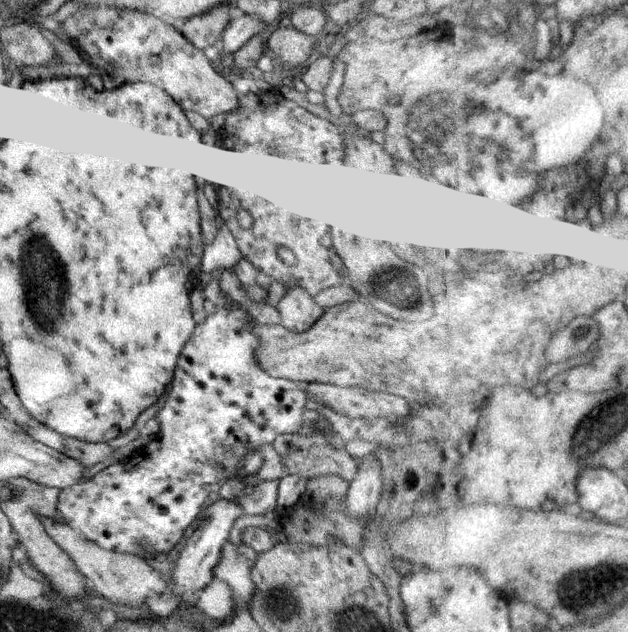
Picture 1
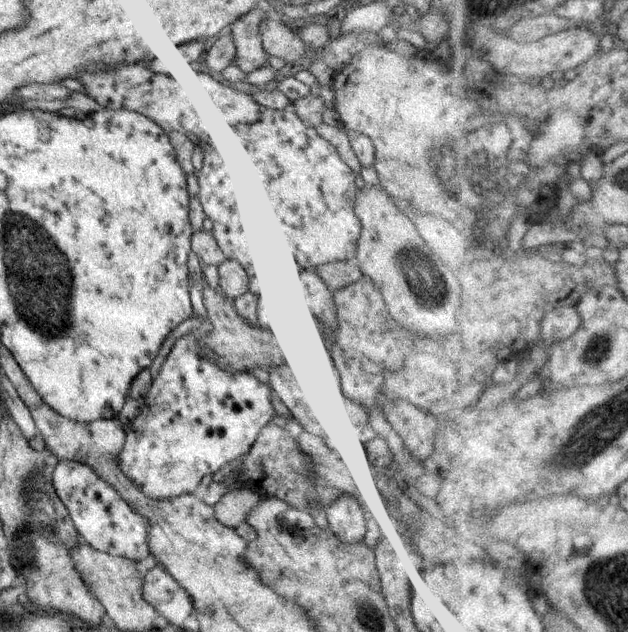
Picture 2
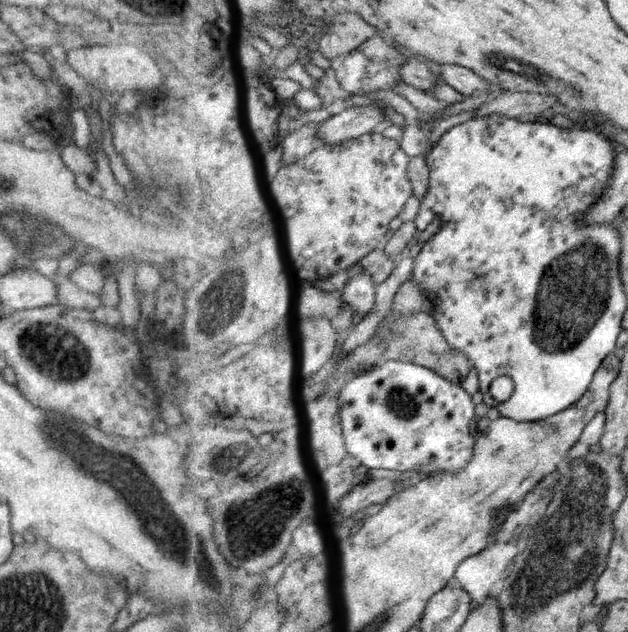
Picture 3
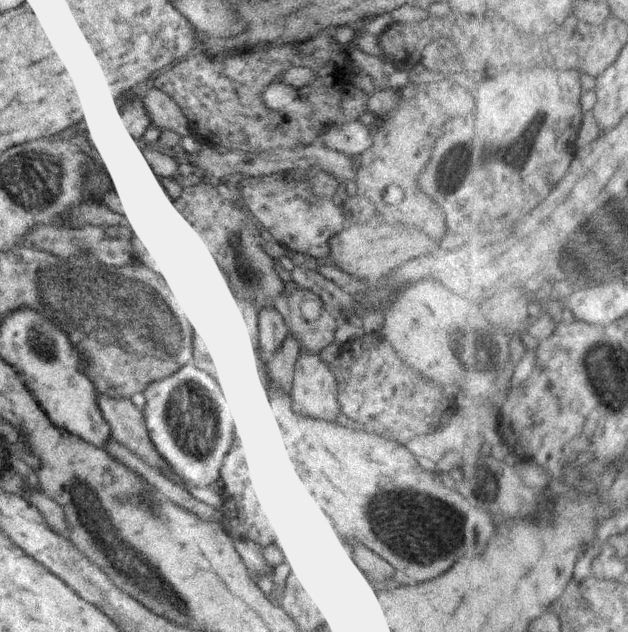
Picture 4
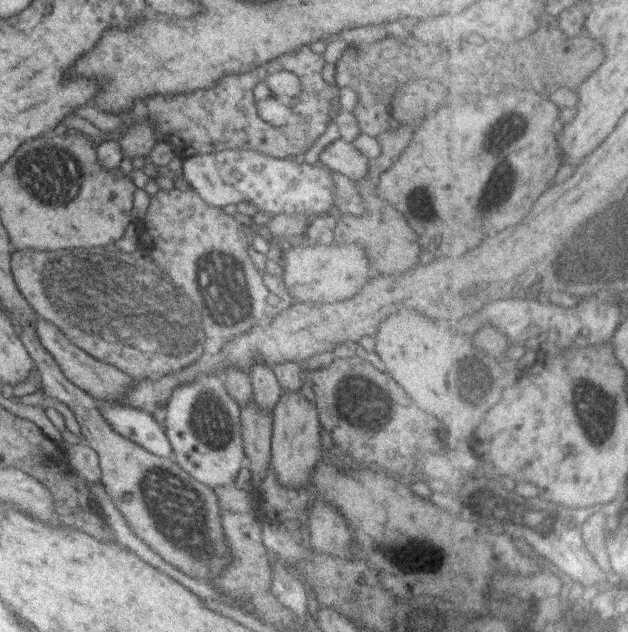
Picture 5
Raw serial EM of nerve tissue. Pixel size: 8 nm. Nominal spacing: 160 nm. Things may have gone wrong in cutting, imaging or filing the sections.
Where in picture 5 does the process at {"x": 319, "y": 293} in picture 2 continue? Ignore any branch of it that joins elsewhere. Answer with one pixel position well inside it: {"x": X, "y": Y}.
{"x": 296, "y": 432}

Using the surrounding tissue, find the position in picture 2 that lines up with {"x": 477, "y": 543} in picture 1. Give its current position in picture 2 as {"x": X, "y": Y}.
{"x": 492, "y": 517}

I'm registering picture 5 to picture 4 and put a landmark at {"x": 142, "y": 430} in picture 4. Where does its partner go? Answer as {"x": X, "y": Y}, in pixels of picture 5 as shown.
{"x": 163, "y": 419}

